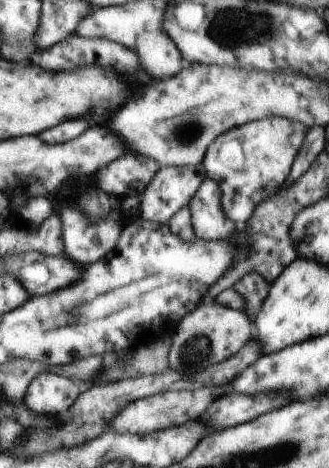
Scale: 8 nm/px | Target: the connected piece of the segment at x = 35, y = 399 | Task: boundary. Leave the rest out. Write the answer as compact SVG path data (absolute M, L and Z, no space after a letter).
M46 372L32 383L25 402L28 409L34 407L34 411L62 415L76 405L84 391L85 385L65 375Z

